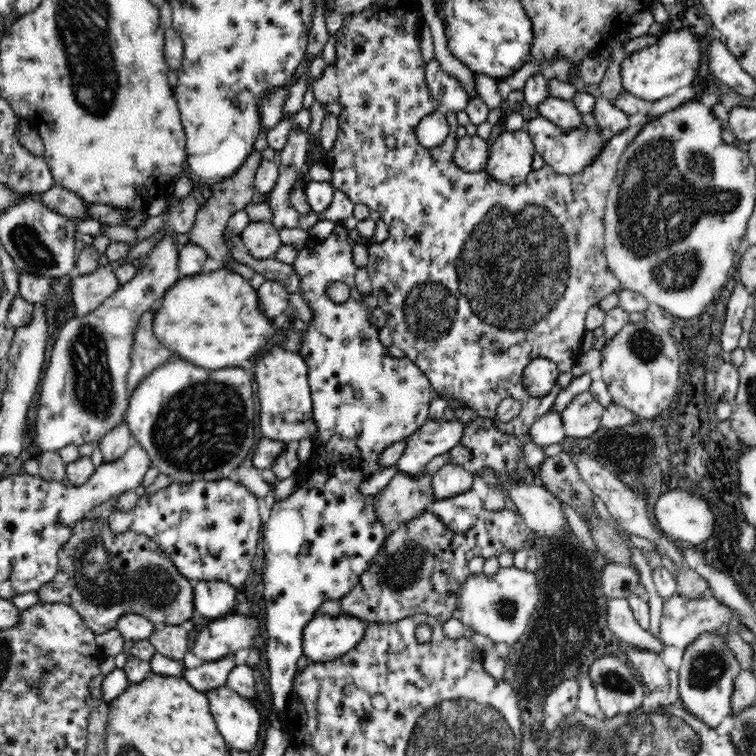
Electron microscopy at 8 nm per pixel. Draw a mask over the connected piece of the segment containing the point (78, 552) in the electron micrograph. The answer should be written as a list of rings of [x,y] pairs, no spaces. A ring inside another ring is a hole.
[[[94,514],[89,515],[88,518],[84,520],[79,520],[73,528],[72,534],[69,536],[68,542],[63,545],[63,548],[59,551],[59,566],[56,576],[44,584],[40,590],[36,591],[36,596],[38,596],[39,603],[50,603],[54,604],[56,602],[66,604],[72,609],[76,610],[76,613],[80,614],[83,618],[84,625],[89,628],[94,634],[102,634],[112,630],[117,626],[119,619],[122,616],[127,616],[128,614],[136,614],[146,618],[146,620],[152,622],[157,626],[181,626],[185,622],[190,622],[193,620],[195,614],[195,601],[194,601],[194,588],[192,581],[181,575],[180,570],[175,566],[173,559],[168,554],[165,554],[156,544],[154,540],[151,540],[148,535],[140,533],[138,531],[132,531],[126,529],[116,533],[112,531],[108,519],[103,519],[102,517],[95,516]]]

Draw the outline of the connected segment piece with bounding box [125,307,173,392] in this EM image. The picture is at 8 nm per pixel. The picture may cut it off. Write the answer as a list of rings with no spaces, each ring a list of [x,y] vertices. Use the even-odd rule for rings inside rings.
[[[150,307],[149,311],[142,313],[134,329],[132,356],[125,374],[126,392],[132,392],[146,375],[158,366],[168,363],[168,358],[173,356],[166,347],[158,343],[152,332],[154,311],[155,307]]]

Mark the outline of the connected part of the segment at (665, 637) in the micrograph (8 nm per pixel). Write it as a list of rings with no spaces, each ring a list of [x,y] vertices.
[[[674,595],[664,604],[661,622],[661,640],[663,643],[666,646],[676,646],[680,649],[691,644],[700,634],[722,634],[724,631],[738,633],[741,629],[749,629],[737,612],[714,597],[690,600]]]

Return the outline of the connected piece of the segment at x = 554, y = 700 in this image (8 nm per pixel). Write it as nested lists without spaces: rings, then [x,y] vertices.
[[[569,679],[560,682],[542,702],[544,730],[554,730],[563,724],[563,718],[577,708],[578,683]]]

